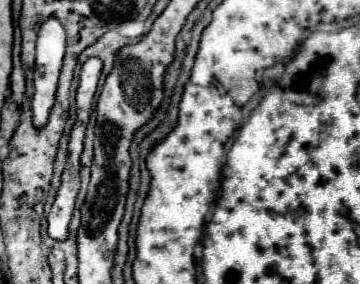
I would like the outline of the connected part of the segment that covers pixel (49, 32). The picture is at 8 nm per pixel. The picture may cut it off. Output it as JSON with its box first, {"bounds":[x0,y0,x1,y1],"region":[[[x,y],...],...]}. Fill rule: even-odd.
{"bounds":[33,18,65,128],"region":[[[49,18],[37,36],[35,58],[35,94],[33,94],[33,124],[43,128],[55,104],[59,74],[65,56],[65,30],[57,18]]]}

